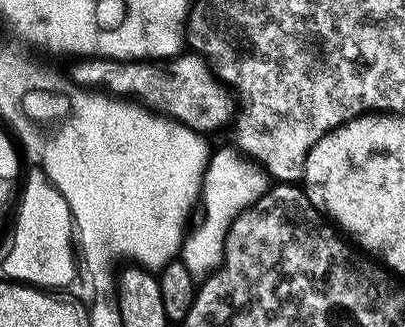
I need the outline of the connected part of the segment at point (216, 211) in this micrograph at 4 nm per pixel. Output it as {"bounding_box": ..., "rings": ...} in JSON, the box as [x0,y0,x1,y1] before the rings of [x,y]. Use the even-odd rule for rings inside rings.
{"bounding_box":[179,146,271,280],"rings":[[[230,146],[222,150],[214,149],[209,155],[199,203],[200,209],[205,209],[205,215],[201,218],[201,227],[194,234],[192,231],[181,246],[179,261],[187,268],[187,272],[191,272],[194,280],[204,280],[216,273],[225,259],[227,232],[231,224],[271,189],[269,175],[252,158],[242,154],[240,149]]]}

